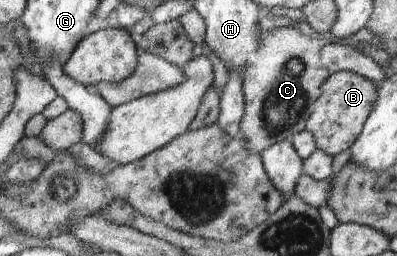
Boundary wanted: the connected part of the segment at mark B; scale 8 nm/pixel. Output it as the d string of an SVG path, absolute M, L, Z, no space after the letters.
M352 71L331 74L321 87L322 94L316 101L314 114L309 118L307 130L316 137L316 146L322 152L334 157L355 144L372 109L375 108L378 87L363 75Z

